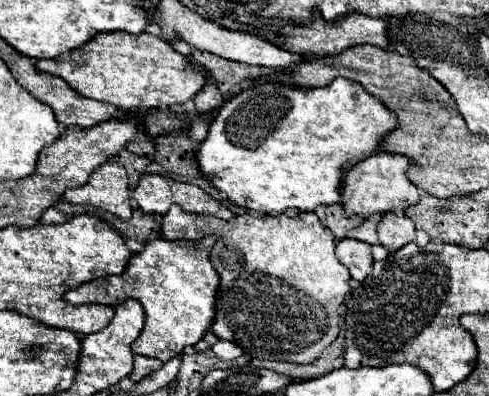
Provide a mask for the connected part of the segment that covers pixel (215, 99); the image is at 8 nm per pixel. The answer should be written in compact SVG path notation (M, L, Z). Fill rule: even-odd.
M208 81L208 85L194 97L194 105L196 105L196 111L200 115L210 115L216 109L220 109L222 107L222 95L216 89L216 83Z

